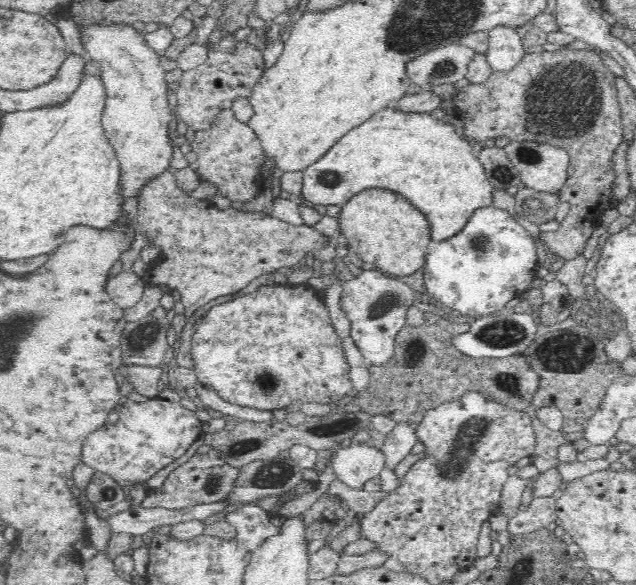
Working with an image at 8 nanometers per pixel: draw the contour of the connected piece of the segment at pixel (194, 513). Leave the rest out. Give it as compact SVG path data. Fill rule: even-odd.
M219 503L191 505L180 509L132 505L123 512L113 514L108 521L112 533L127 533L134 537L163 525L173 526L172 524L191 519L202 521L211 514L221 514L223 508Z

